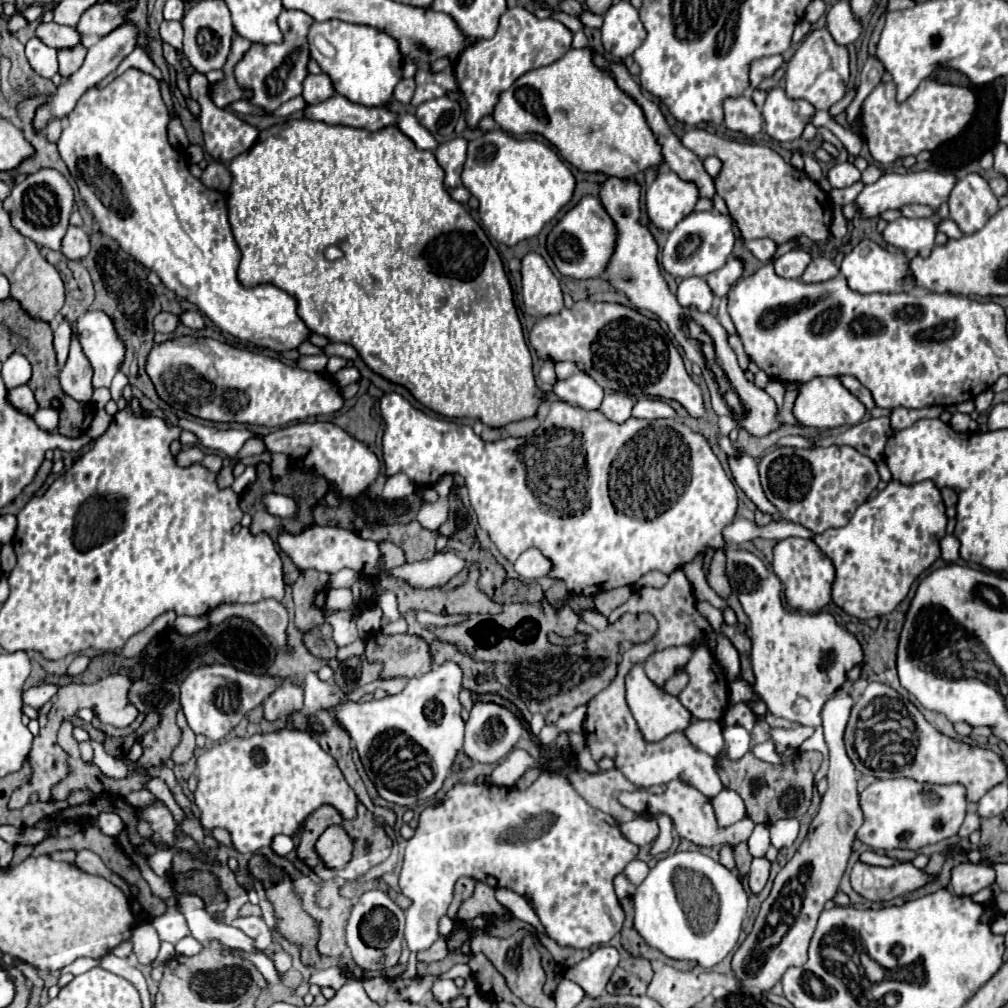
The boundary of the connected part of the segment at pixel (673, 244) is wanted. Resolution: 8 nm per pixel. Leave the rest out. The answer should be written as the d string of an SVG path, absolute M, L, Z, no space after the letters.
M696 211L684 217L668 235L668 241L662 249L662 267L680 279L686 277L708 277L710 273L724 267L728 255L732 253L736 243L734 221L730 215L718 211Z

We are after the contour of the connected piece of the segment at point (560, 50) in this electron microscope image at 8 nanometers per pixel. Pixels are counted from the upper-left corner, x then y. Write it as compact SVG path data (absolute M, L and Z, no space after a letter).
M524 7L508 9L500 17L498 31L492 39L480 39L476 45L468 47L464 55L458 59L454 71L462 89L462 95L468 101L466 123L468 127L476 127L484 115L492 115L498 93L508 89L520 75L526 71L550 65L564 57L564 53L572 47L572 31L554 19L536 19Z

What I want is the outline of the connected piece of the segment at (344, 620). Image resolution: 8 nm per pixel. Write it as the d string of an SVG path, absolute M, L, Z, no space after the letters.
M326 611L326 621L334 629L332 637L338 647L350 645L352 641L356 641L360 637L356 623L354 623L354 617L348 611Z

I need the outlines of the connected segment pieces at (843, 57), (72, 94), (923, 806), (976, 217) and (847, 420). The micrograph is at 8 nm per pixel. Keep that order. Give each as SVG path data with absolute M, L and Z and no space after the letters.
M814 29L806 35L802 45L792 55L786 69L786 93L792 99L806 99L816 109L830 109L838 99L844 97L846 83L850 77L850 53L844 45L838 45L830 31Z
M124 21L122 25L118 25L116 29L112 29L108 35L104 35L104 37L98 37L96 35L86 36L82 39L82 43L87 48L84 65L82 65L64 85L58 87L58 93L54 95L52 103L48 103L48 105L44 105L44 107L38 109L36 119L34 119L34 127L36 127L36 129L46 127L48 121L50 121L50 117L60 117L60 119L62 119L64 115L68 115L68 113L76 107L76 103L78 103L78 99L84 95L84 91L88 91L90 87L94 87L94 85L100 83L102 79L106 79L112 71L116 71L116 67L118 67L136 47L140 47L140 45L138 45L138 27L136 27L136 23L132 23L132 21Z
M878 779L860 795L864 825L858 831L858 839L872 849L916 851L924 845L958 835L958 829L966 815L966 805L966 791L960 783L934 785L918 783L914 779Z
M968 173L966 177L956 181L948 205L950 217L966 235L982 229L988 219L1000 209L988 181L978 173Z
M814 377L800 385L800 393L794 401L792 415L802 425L818 427L818 429L834 429L834 427L842 427L842 425L860 423L862 417L866 415L866 407L836 377Z

